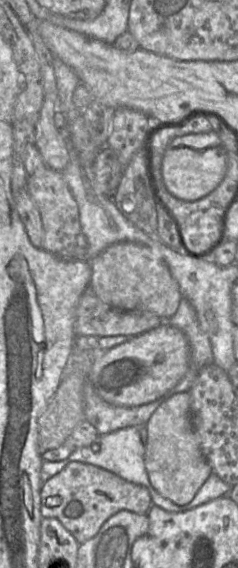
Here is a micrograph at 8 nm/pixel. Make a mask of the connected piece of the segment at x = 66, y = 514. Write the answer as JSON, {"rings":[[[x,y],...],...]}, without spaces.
{"rings":[[[78,461],[68,463],[57,474],[42,482],[40,499],[41,516],[57,518],[80,544],[94,537],[102,525],[117,512],[127,510],[147,514],[153,505],[150,493],[144,486]]]}

